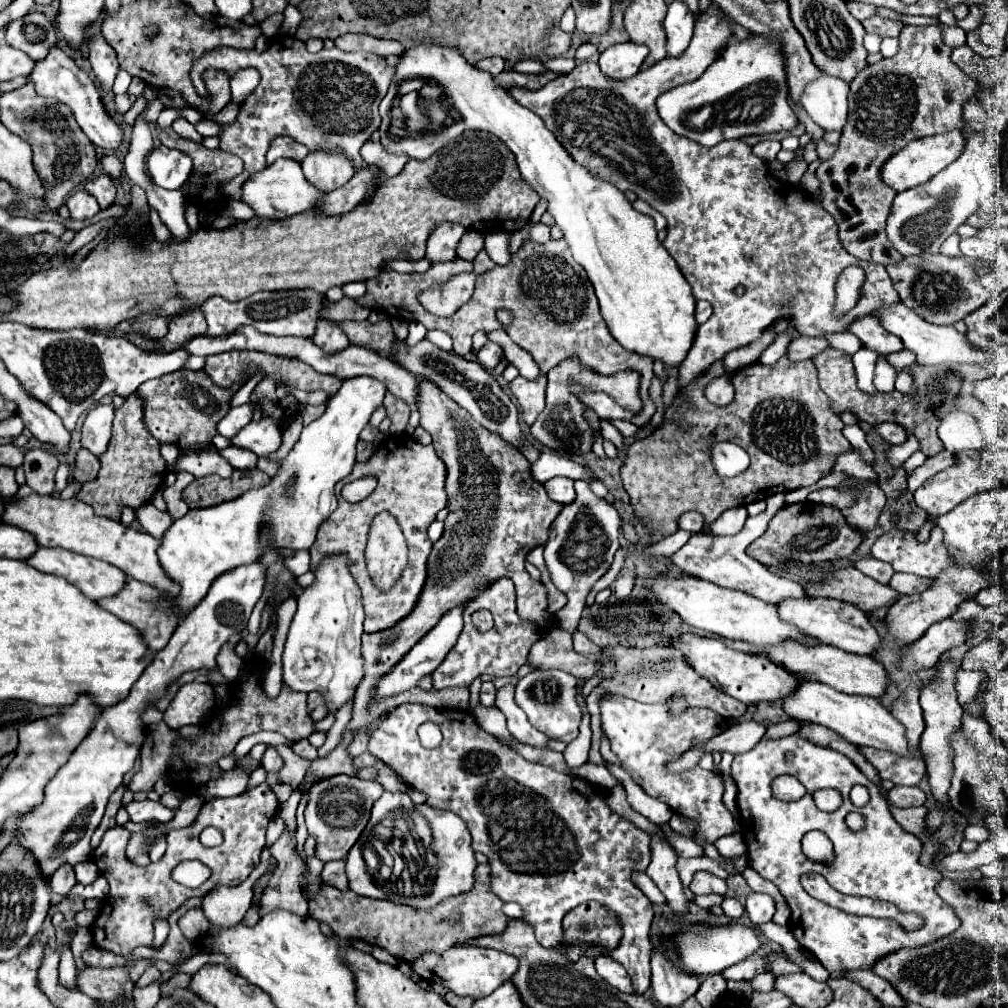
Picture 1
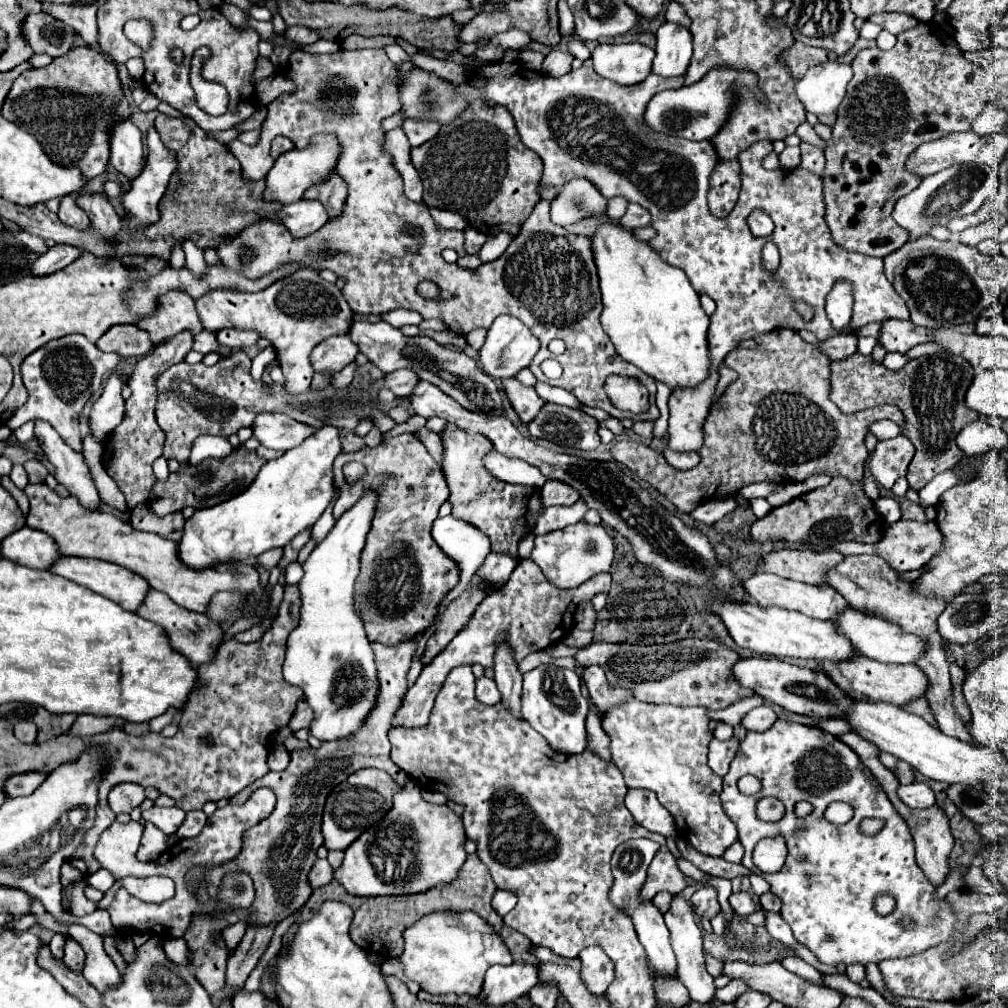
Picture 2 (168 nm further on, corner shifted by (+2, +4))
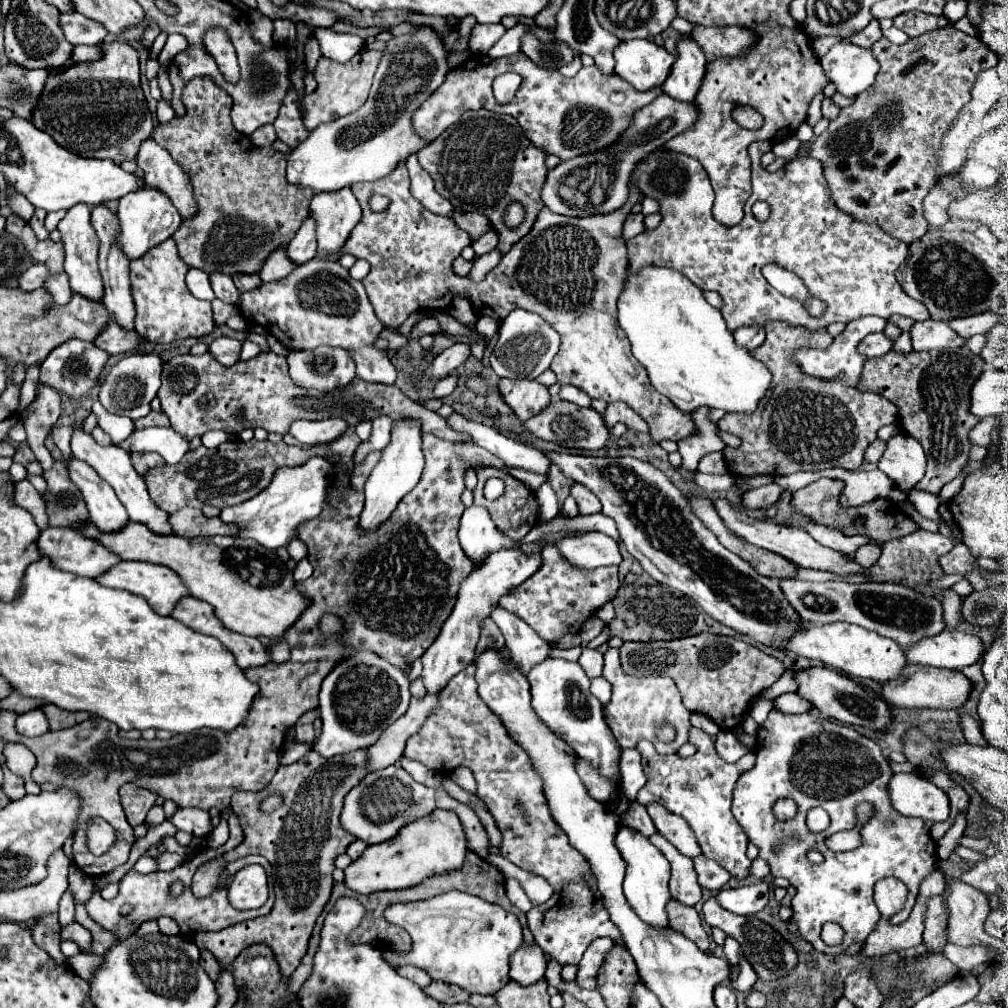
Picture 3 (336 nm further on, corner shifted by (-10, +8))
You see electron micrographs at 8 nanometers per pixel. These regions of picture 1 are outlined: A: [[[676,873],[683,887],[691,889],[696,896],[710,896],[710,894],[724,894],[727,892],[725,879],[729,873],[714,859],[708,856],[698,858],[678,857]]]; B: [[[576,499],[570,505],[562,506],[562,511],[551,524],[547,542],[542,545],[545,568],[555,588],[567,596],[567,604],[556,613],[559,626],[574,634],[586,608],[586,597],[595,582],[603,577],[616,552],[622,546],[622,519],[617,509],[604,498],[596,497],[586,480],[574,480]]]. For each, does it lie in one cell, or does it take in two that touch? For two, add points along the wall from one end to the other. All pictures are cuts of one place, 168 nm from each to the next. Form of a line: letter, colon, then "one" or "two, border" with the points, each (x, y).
A: two, border (724, 880), (706, 870), (700, 870), (693, 877), (688, 887)
B: one

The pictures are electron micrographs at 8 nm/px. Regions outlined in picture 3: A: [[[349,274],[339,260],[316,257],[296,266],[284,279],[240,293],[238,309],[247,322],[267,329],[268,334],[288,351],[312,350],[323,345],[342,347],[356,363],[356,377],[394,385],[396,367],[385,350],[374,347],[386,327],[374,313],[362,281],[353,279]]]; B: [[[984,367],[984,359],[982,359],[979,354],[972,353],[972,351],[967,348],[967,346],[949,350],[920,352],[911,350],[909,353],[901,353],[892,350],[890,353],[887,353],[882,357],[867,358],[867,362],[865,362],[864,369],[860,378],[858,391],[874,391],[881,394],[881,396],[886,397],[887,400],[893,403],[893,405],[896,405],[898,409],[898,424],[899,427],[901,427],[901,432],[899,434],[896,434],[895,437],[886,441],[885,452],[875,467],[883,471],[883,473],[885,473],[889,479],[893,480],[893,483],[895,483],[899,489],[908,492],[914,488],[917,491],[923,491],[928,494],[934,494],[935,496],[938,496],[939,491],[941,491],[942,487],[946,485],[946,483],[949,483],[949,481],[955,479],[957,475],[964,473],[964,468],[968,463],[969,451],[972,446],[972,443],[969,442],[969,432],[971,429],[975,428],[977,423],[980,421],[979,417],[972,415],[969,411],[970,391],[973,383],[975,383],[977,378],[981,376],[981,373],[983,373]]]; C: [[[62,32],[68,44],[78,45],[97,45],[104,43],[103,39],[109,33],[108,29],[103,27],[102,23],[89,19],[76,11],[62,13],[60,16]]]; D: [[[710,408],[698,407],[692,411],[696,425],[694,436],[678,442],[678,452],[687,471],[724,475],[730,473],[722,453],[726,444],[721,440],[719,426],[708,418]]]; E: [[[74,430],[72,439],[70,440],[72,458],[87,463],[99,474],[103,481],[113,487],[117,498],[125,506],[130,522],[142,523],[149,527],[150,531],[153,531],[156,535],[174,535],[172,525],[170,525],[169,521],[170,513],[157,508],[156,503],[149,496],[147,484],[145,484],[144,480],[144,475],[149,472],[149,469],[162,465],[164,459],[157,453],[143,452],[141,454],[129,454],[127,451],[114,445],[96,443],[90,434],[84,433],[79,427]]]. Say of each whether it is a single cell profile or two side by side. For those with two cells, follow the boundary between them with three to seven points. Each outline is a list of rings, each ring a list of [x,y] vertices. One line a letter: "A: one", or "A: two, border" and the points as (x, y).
A: one
B: two, border (901, 432), (912, 436), (923, 448), (925, 454), (924, 473), (914, 485), (914, 488)
C: one
D: two, border (722, 451), (708, 452), (698, 462), (698, 469)
E: two, border (130, 454), (133, 468), (143, 476)

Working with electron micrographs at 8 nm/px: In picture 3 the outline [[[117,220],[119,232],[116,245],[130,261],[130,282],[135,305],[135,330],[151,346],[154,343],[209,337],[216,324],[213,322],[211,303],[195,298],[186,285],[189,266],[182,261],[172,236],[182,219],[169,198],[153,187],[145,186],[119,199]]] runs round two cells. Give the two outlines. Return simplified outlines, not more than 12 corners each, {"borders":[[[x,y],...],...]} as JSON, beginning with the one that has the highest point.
{"borders":[[[145,186],[119,199],[115,241],[129,261],[182,223],[169,198]],[[173,238],[130,261],[135,330],[209,337],[211,303],[186,285]]]}

